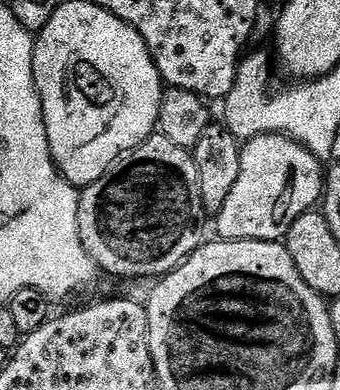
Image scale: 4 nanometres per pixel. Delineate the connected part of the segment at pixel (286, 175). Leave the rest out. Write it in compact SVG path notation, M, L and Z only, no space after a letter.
M258 135L255 139L245 140L241 144L242 156L240 157L240 175L236 177L236 183L232 185L232 191L228 193L228 199L224 201L222 208L216 213L218 219L219 236L222 239L251 239L252 241L272 241L277 243L285 240L288 229L292 225L292 221L296 221L296 217L300 217L305 211L311 210L315 206L314 203L323 198L324 195L324 169L321 168L319 158L314 156L302 143L298 143L294 139L288 138L287 135Z

